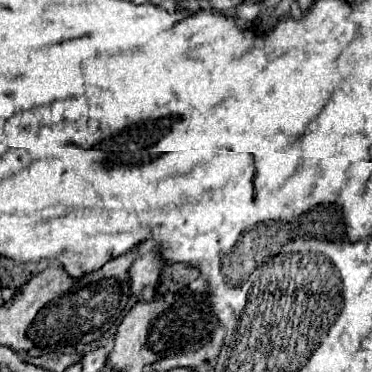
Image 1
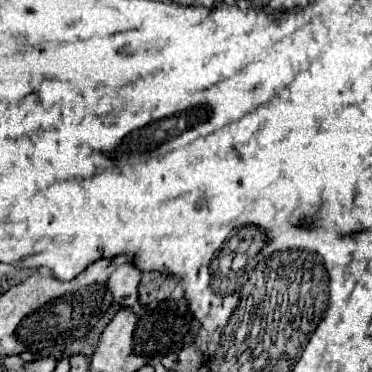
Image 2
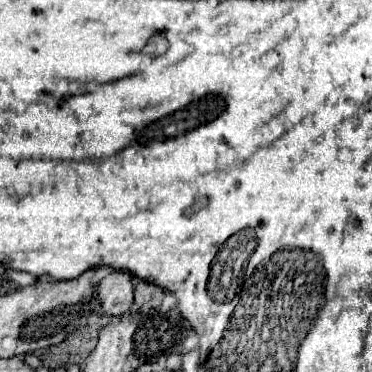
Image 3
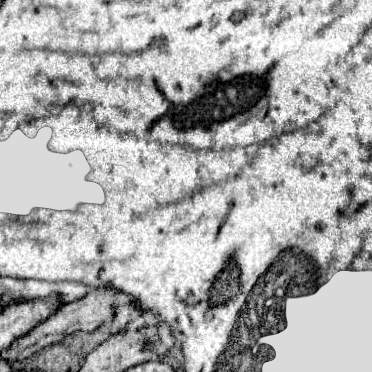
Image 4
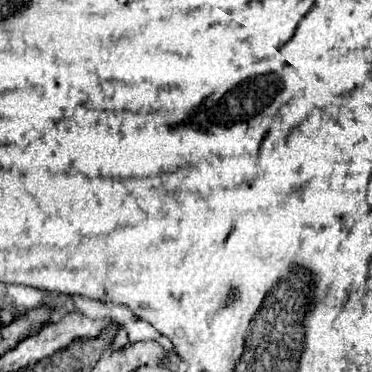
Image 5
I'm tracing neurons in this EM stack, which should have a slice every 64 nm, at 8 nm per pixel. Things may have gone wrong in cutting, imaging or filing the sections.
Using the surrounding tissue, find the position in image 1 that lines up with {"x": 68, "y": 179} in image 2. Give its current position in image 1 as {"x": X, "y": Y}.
{"x": 78, "y": 180}

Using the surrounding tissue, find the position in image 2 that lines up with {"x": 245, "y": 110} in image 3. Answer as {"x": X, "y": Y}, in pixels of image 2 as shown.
{"x": 245, "y": 110}

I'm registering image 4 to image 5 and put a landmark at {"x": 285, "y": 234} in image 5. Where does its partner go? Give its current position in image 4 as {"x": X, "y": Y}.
{"x": 278, "y": 228}

